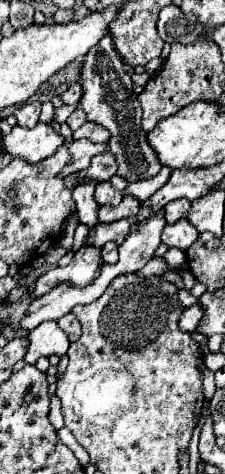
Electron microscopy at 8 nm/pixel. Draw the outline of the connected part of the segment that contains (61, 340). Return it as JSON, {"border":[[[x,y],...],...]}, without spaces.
{"border":[[[43,322],[35,330],[29,332],[29,350],[25,354],[25,362],[35,364],[41,356],[65,356],[69,348],[67,334],[57,326],[57,322]]]}

